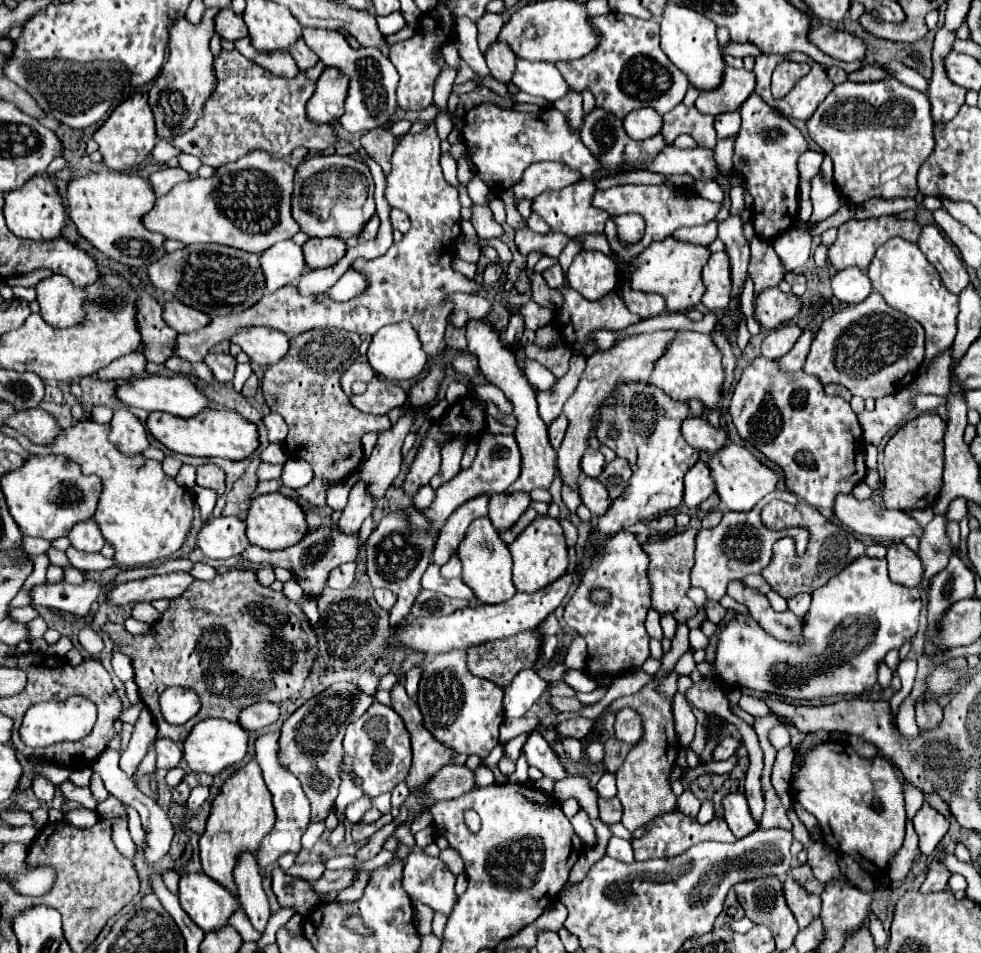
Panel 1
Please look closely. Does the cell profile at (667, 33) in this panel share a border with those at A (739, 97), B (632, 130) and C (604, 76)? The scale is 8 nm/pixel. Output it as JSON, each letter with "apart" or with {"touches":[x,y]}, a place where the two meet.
{"A":{"touches":[717,86]},"B":"apart","C":{"touches":[668,57]}}

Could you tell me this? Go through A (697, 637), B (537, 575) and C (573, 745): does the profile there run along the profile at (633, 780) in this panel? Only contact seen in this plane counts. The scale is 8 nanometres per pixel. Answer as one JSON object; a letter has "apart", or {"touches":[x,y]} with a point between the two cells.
{"A":{"touches":[687,638]},"B":"apart","C":"apart"}

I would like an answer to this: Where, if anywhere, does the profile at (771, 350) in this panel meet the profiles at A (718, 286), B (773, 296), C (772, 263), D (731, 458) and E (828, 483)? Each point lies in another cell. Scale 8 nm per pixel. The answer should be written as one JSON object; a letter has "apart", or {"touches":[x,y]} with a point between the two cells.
{"A":"apart","B":{"touches":[776,327]},"C":"apart","D":"apart","E":{"touches":[768,358]}}

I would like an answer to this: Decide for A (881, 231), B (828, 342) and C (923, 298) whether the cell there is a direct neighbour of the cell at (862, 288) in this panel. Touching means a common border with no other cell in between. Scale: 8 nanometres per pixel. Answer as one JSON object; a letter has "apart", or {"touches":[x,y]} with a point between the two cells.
{"A":{"touches":[852,267]},"B":{"touches":[860,301]},"C":{"touches":[869,280]}}

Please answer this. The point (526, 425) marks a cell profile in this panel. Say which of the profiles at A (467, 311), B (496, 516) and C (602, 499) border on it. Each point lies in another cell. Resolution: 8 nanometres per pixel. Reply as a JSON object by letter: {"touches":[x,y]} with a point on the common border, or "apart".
{"A":{"touches":[474,319]},"B":{"touches":[519,490]},"C":"apart"}

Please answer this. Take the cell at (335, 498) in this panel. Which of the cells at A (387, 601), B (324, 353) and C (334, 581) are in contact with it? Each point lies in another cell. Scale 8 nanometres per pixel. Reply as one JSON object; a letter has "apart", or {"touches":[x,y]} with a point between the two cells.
{"A":"apart","B":{"touches":[336,484]},"C":"apart"}

